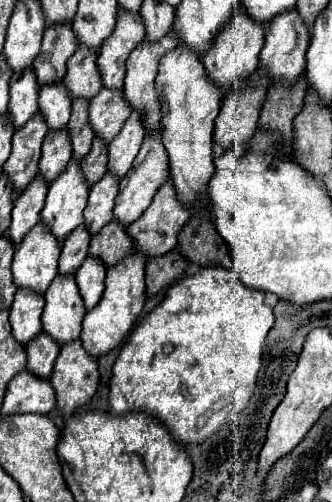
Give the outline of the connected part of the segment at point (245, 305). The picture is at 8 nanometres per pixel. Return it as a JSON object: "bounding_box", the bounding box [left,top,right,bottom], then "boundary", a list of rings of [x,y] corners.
{"bounding_box":[110,267,274,445],"boundary":[[[204,267],[204,269],[200,269],[196,275],[190,275],[190,277],[182,279],[182,281],[178,281],[176,285],[172,285],[168,289],[168,293],[166,293],[166,299],[154,311],[150,311],[136,325],[136,329],[130,333],[128,341],[124,343],[124,347],[122,347],[122,351],[120,351],[120,355],[118,355],[116,363],[114,363],[114,369],[112,369],[114,375],[110,379],[110,411],[112,413],[126,413],[126,411],[146,411],[146,413],[152,413],[154,417],[160,419],[160,423],[164,423],[170,429],[170,433],[182,445],[188,445],[192,441],[196,441],[196,443],[206,441],[212,433],[216,433],[230,419],[232,413],[240,413],[248,405],[248,401],[252,397],[252,391],[256,387],[256,373],[258,373],[260,363],[262,363],[262,347],[264,347],[266,335],[272,329],[272,325],[274,325],[274,313],[264,303],[264,291],[246,287],[236,277],[236,273],[232,273],[228,269],[222,269],[222,267]]]}

